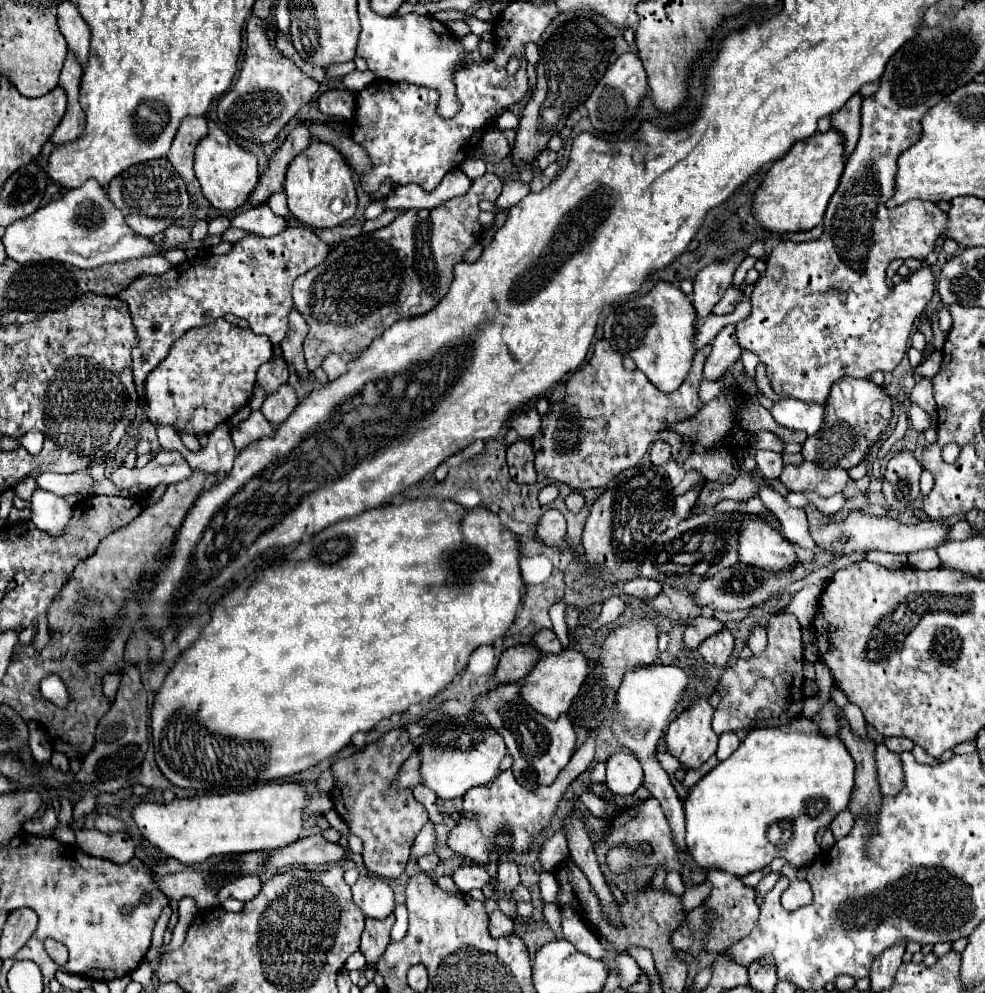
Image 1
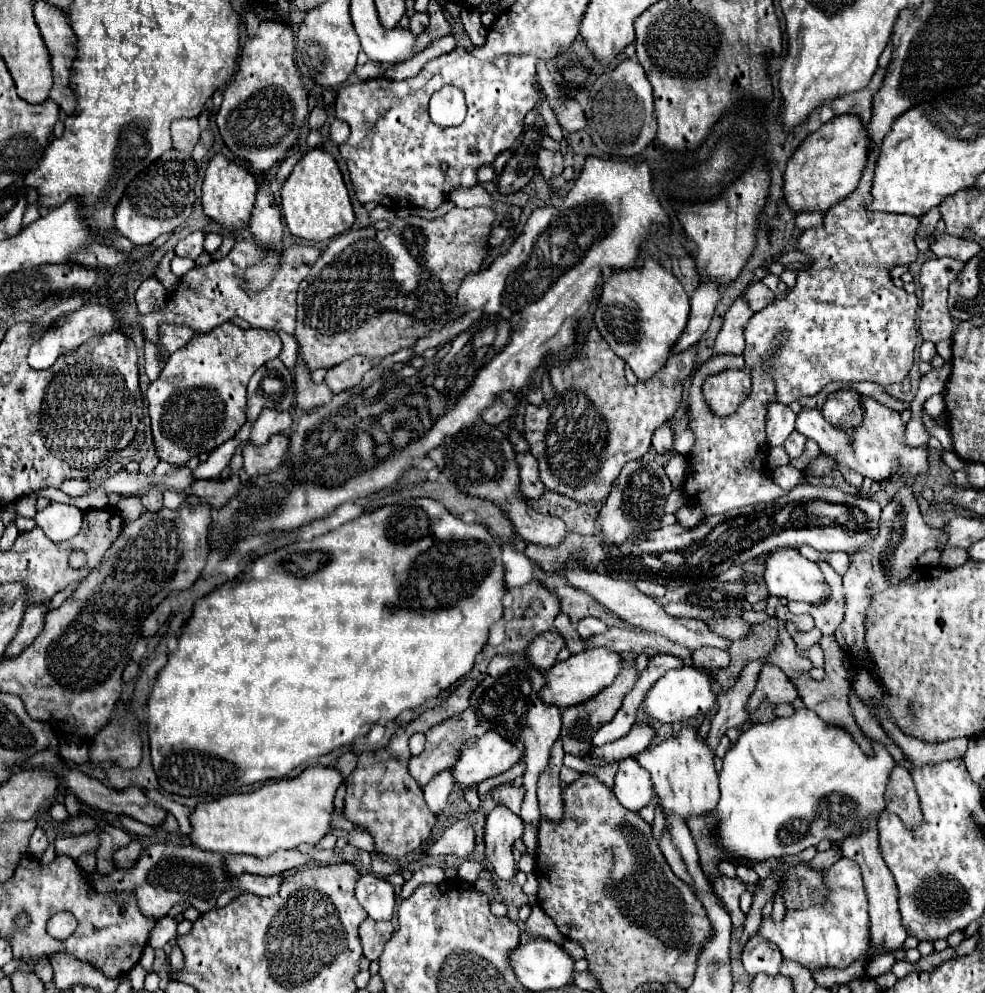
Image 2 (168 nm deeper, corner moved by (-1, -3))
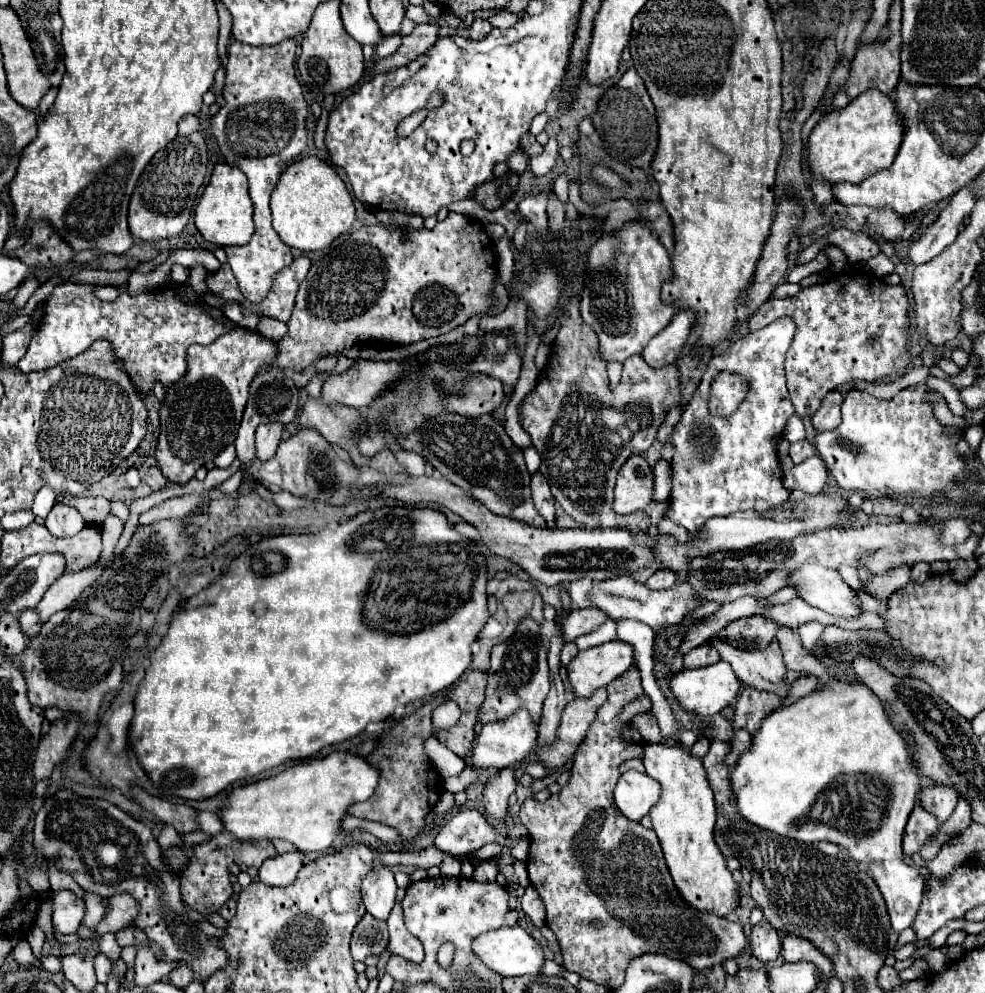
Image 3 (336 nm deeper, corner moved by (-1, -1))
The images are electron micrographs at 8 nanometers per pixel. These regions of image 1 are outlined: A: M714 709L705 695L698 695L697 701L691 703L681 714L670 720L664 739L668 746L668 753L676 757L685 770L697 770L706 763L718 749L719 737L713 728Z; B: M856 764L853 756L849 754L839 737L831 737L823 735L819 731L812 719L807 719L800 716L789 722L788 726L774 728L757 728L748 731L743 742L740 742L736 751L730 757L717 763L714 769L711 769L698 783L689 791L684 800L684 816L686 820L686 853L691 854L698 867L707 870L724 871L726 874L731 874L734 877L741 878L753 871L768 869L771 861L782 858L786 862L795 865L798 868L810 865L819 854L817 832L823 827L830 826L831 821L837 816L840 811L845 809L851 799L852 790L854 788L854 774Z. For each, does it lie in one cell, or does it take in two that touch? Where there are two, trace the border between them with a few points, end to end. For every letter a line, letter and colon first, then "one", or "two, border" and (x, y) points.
A: one
B: one

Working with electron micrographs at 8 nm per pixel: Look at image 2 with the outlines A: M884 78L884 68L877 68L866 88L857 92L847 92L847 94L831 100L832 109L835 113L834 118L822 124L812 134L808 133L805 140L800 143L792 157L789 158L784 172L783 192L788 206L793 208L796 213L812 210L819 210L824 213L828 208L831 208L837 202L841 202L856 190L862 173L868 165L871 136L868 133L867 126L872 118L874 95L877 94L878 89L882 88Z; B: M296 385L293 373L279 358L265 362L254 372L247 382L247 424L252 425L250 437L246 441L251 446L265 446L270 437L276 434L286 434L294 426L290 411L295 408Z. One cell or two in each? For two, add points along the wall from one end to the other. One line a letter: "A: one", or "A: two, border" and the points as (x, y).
A: two, border (835, 115), (856, 113), (866, 126)
B: two, border (289, 412), (287, 410), (265, 408), (253, 425)

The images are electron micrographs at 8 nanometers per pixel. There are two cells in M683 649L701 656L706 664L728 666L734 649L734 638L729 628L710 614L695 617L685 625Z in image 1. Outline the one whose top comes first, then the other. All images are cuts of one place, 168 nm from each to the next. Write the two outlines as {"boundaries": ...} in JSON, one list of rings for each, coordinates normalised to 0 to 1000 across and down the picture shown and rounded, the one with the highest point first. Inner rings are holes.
{"boundaries":[[[[713,618],[706,621],[702,626],[695,629],[693,637],[693,654],[697,658],[706,659],[707,654],[714,648],[715,644],[722,641],[735,633],[735,628],[728,625],[721,618]]],[[[735,631],[729,637],[718,641],[707,654],[706,660],[712,661],[717,669],[729,672],[739,671],[745,654],[745,642],[740,632]]]]}

